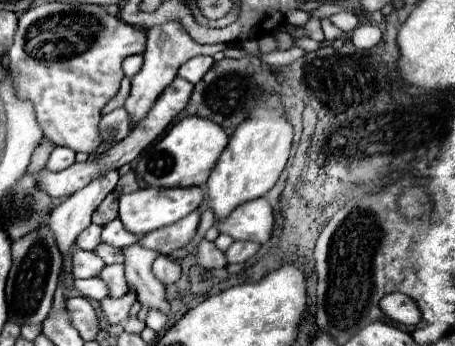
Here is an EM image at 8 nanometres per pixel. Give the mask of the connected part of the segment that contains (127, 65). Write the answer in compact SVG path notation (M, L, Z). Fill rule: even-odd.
M136 54L126 57L122 63L122 69L126 76L133 77L140 71L144 61L143 54Z

